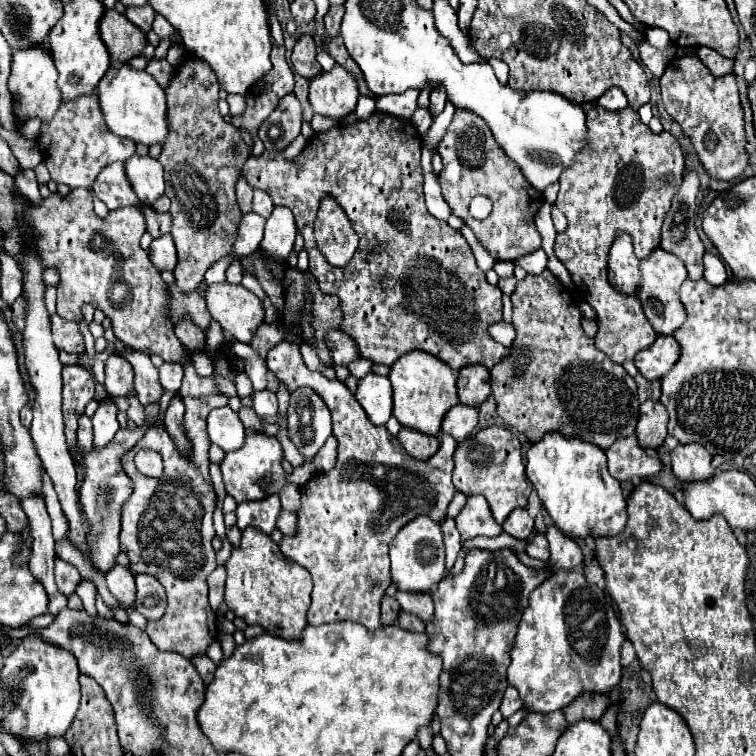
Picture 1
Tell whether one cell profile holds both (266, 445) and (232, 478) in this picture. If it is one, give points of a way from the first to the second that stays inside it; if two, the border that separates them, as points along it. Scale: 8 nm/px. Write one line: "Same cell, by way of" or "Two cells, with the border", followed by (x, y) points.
Same cell, by way of (251, 465)

